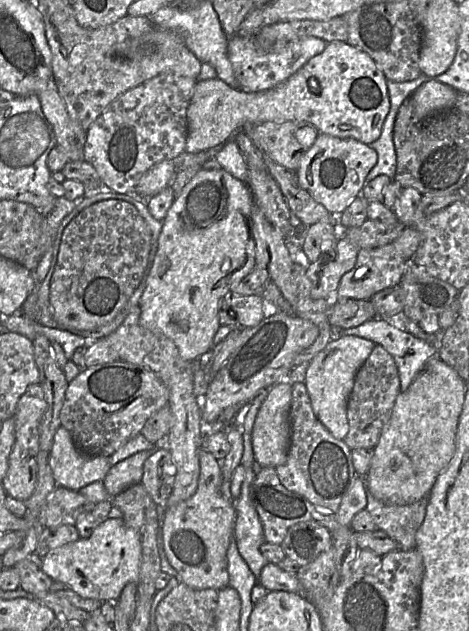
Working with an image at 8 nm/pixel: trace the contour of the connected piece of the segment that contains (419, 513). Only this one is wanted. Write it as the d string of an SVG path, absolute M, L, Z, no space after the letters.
M368 492L365 510L372 516L378 530L385 531L398 543L400 551L409 551L415 548L415 534L425 518L427 505L428 496L409 505L394 505L377 500Z

